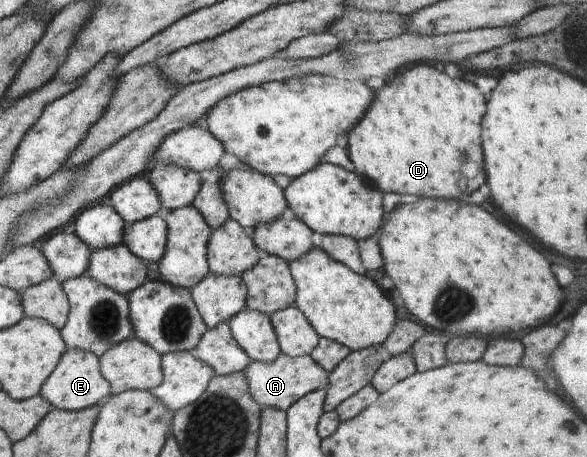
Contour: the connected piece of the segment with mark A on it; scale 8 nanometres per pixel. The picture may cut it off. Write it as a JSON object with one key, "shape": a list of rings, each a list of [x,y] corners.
{"shape":[[[280,354],[274,363],[251,361],[242,372],[246,375],[249,391],[256,403],[261,407],[276,407],[282,411],[286,411],[292,403],[296,403],[298,399],[302,399],[312,391],[318,389],[326,391],[330,374],[324,371],[310,355],[292,357],[286,354]]]}

